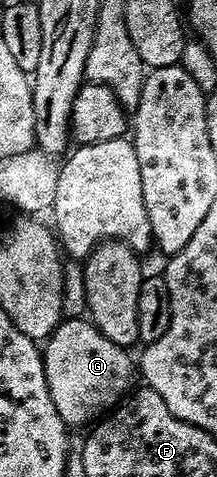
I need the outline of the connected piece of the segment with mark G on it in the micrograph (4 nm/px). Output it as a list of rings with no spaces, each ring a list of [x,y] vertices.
[[[66,318],[55,328],[45,341],[42,361],[52,402],[67,426],[97,421],[131,391],[134,376],[136,380],[136,364],[130,361],[130,354],[116,342],[108,342],[89,319]]]

